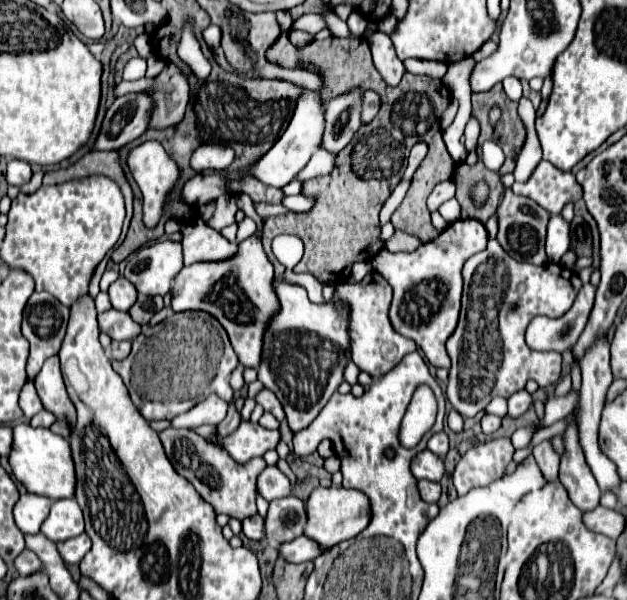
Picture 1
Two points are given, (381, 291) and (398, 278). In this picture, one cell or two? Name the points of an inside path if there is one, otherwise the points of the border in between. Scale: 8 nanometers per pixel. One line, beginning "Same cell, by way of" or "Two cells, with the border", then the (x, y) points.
Two cells, with the border (374, 270), (380, 273), (390, 284), (390, 287), (392, 287), (394, 295), (389, 310), (389, 318), (394, 329), (402, 337), (409, 339)

